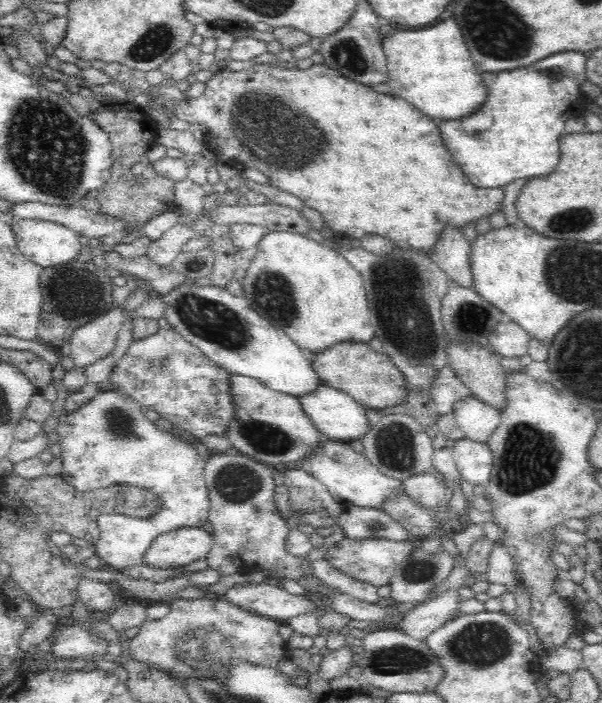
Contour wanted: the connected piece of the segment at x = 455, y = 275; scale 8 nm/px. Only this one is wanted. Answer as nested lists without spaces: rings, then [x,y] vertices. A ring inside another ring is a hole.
[[[446,225],[431,251],[438,266],[460,286],[472,286],[470,271],[471,242],[462,234],[460,228]]]

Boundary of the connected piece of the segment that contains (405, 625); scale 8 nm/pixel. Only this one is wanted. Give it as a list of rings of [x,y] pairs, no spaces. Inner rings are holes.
[[[456,589],[440,593],[437,597],[420,603],[400,616],[396,628],[416,640],[425,638],[448,620],[452,612],[460,608],[460,597]]]

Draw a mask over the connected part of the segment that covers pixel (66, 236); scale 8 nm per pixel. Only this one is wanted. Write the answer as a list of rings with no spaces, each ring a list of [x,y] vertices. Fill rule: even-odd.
[[[18,219],[11,226],[20,253],[42,269],[71,262],[82,248],[80,236],[62,224]]]

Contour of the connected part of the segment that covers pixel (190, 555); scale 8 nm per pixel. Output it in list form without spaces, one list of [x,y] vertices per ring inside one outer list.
[[[184,526],[157,536],[144,555],[152,567],[185,566],[207,558],[213,536],[200,526]]]

